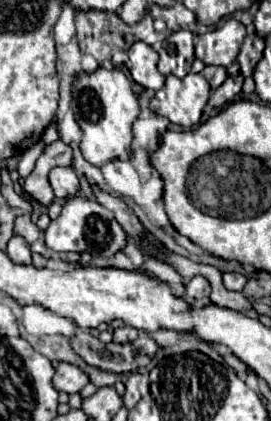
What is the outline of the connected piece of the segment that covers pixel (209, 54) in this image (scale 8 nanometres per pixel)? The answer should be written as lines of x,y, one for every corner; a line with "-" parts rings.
226,20
222,28
196,38
196,58
200,58
204,64
230,66
240,52
244,36
246,28
238,20

